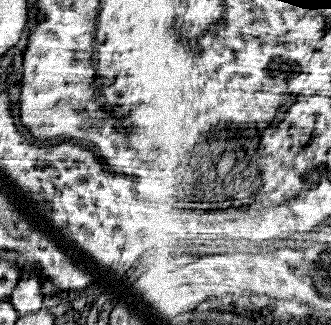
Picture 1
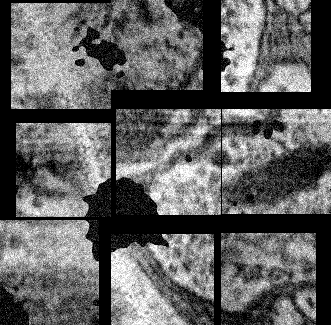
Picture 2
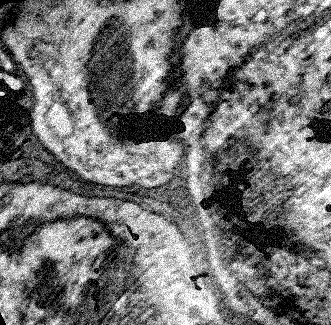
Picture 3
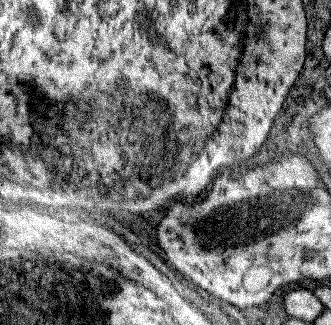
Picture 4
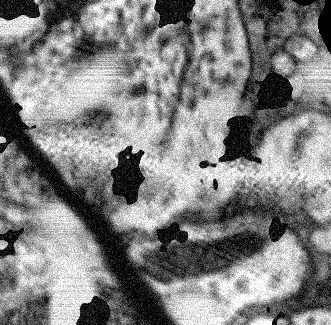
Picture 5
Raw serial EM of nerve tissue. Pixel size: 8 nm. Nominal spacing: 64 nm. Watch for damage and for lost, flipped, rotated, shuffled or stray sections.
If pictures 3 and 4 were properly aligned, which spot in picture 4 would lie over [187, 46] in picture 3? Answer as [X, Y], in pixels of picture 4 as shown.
[260, 138]

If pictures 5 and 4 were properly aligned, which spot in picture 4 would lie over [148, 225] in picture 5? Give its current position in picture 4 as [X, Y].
[193, 194]

